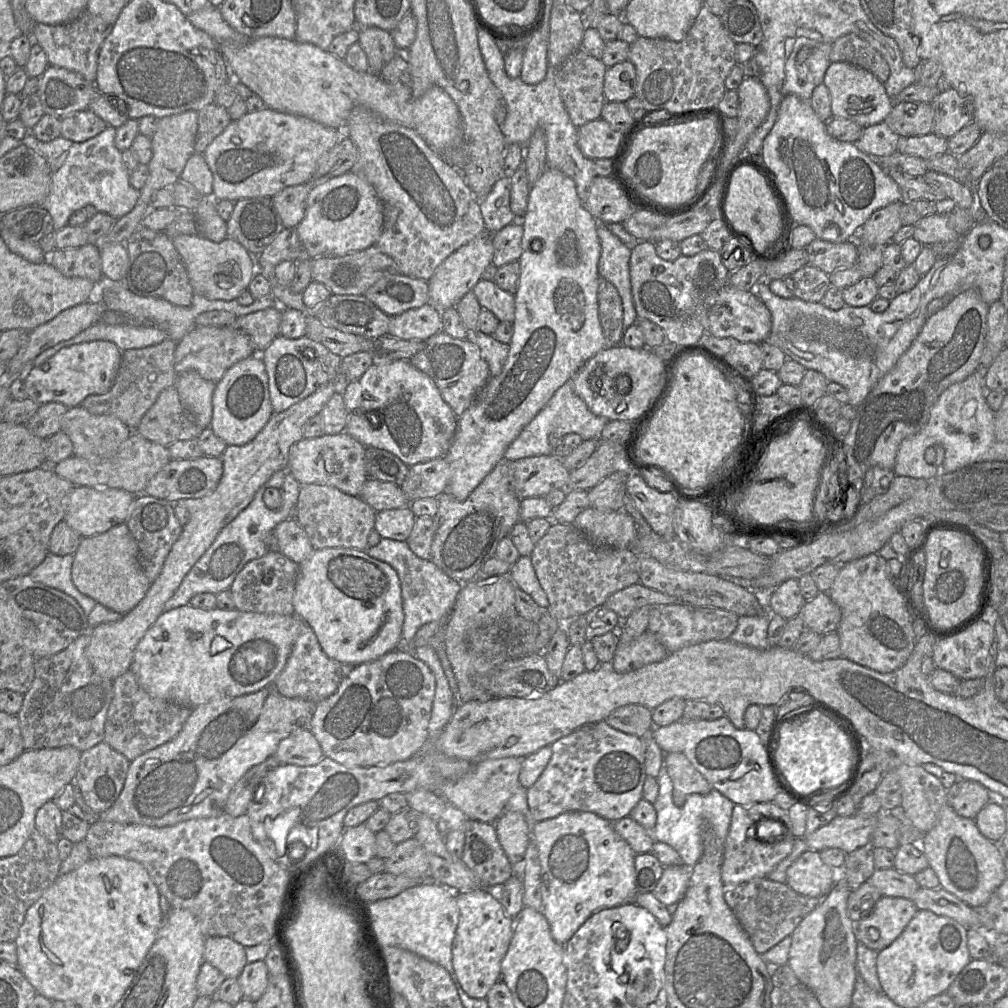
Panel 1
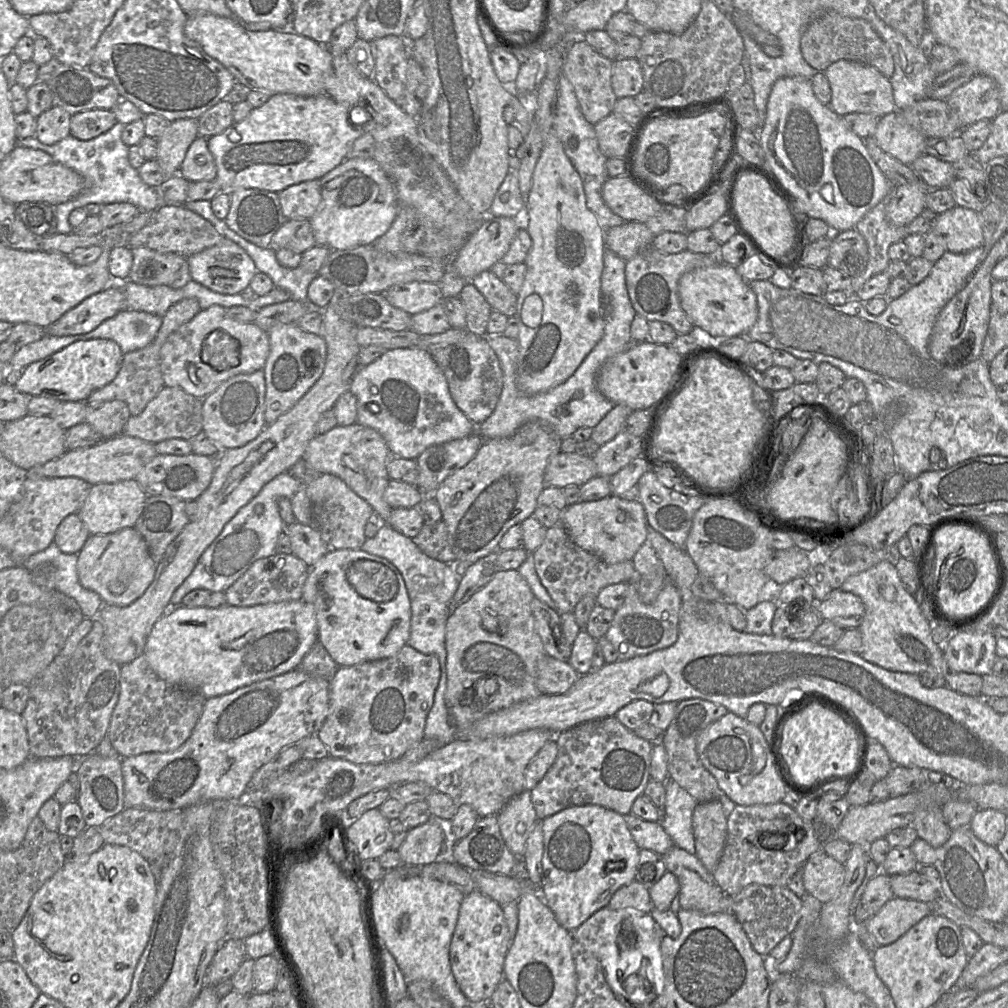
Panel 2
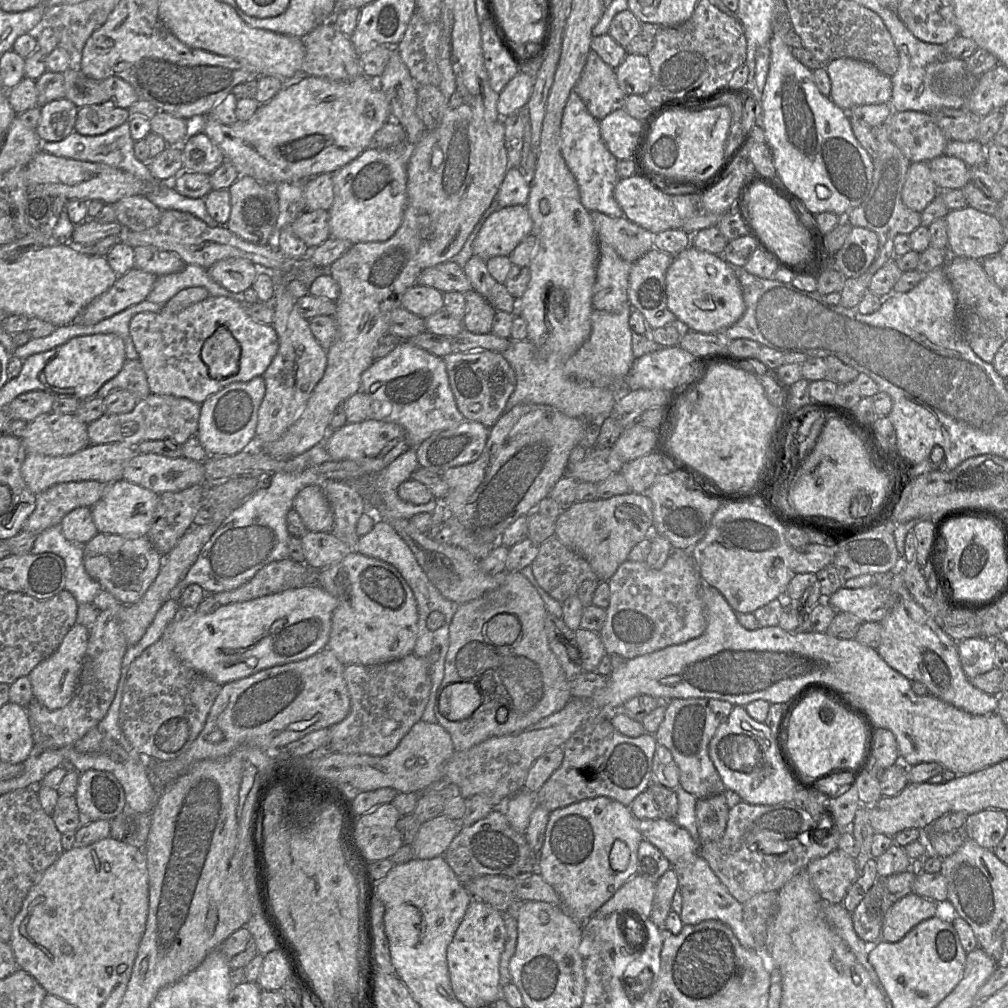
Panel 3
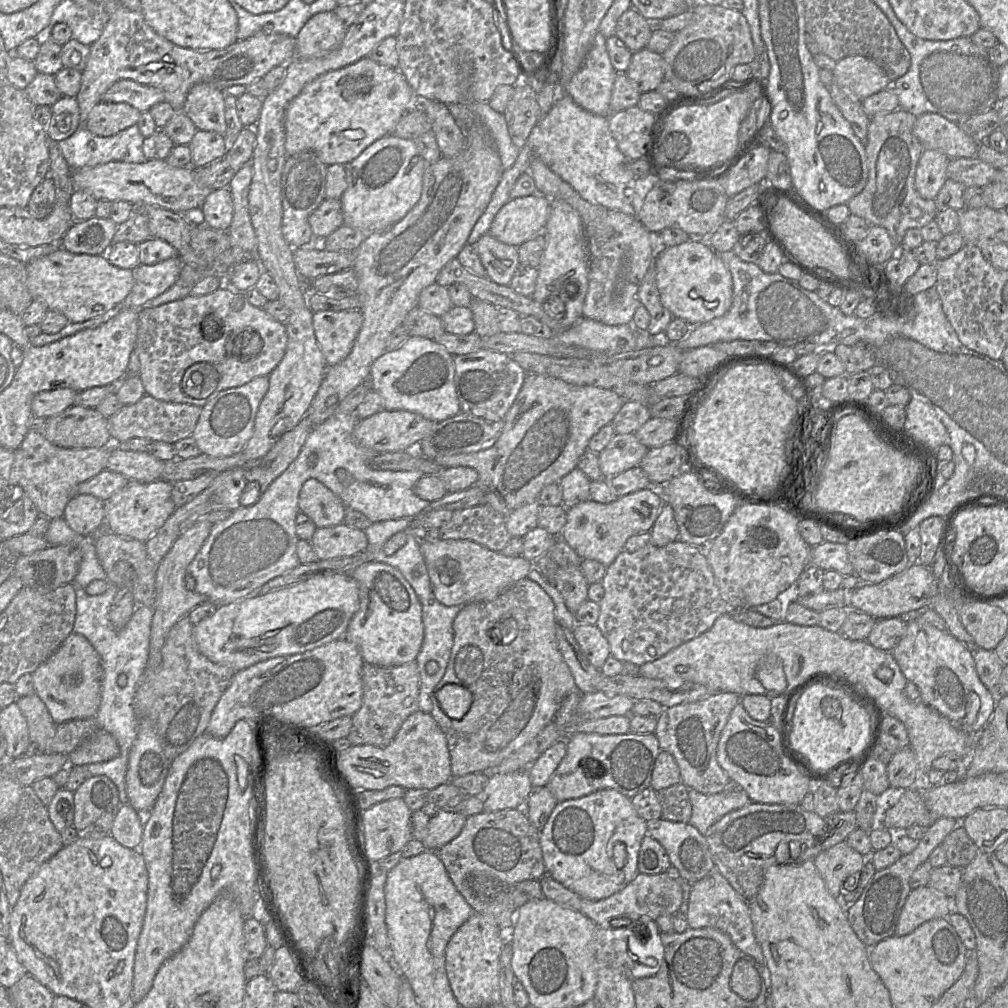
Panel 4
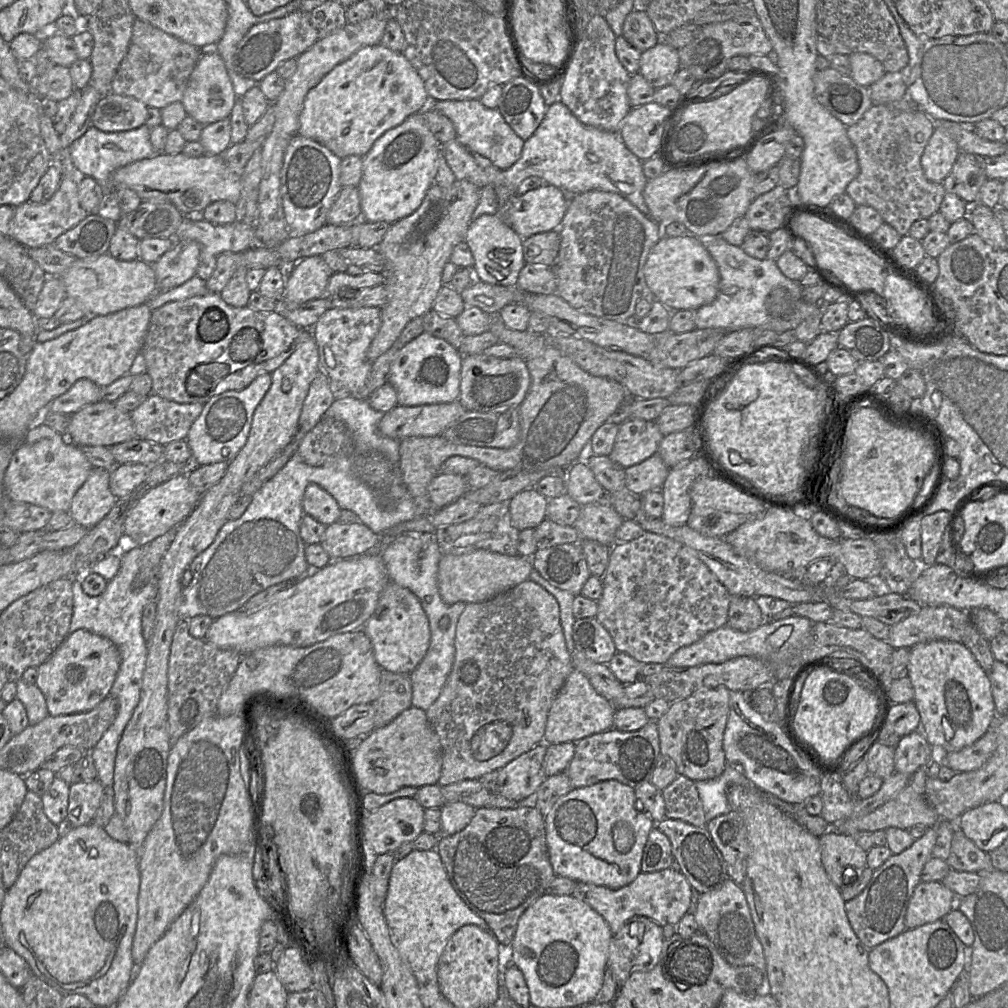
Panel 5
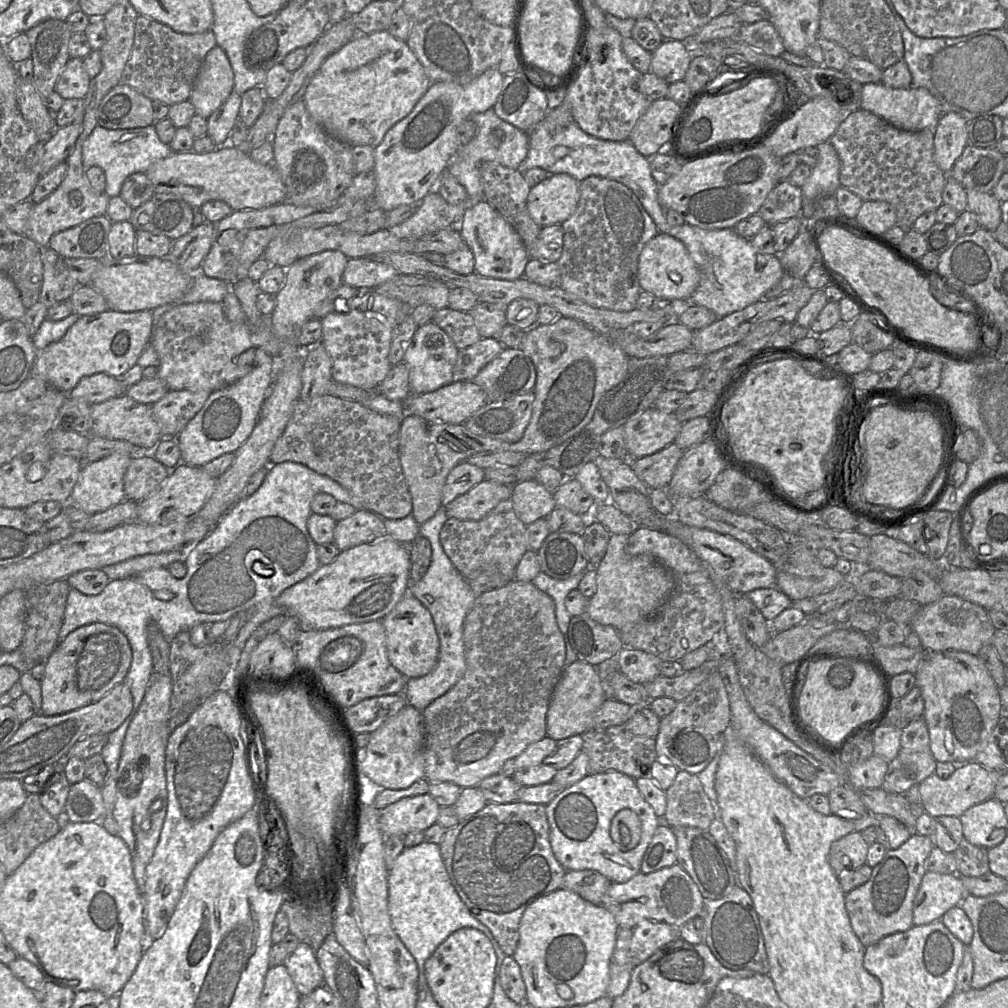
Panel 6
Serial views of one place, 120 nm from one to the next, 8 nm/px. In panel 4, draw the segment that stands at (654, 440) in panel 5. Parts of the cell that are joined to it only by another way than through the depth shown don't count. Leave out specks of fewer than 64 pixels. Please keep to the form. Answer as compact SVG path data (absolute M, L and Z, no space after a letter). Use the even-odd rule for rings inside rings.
M634 433L615 434L598 454L603 477L612 478L628 469L639 466L648 450Z

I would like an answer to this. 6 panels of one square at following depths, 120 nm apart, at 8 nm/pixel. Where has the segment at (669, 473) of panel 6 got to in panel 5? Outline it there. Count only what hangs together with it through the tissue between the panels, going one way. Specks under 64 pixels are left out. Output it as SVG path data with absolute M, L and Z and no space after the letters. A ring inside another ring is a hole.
M655 454L625 469L626 488L637 496L651 490L661 490L669 472L670 468Z

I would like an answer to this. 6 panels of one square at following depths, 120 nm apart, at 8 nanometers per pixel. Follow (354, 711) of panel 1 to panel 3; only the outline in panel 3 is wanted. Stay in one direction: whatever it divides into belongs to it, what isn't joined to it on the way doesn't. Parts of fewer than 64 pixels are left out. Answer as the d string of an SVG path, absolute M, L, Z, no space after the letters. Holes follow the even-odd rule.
M434 648L426 658L410 653L400 660L383 664L345 666L343 676L349 691L351 708L343 721L328 728L329 744L335 753L384 756L392 752L412 726L422 719L431 691L431 666L439 656L439 648Z

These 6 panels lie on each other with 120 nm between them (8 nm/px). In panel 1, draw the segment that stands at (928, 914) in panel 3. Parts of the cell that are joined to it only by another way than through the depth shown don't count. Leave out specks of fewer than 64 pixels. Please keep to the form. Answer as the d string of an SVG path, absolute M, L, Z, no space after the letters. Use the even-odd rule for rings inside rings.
M882 896L868 917L853 921L856 940L880 951L902 933L917 911L911 899Z

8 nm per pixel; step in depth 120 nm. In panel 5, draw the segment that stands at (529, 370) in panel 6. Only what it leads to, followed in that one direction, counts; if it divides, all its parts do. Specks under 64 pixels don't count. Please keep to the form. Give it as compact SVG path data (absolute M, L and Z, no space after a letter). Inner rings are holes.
M483 353L462 357L459 402L466 411L501 413L519 407L531 385L525 361L520 358L498 358Z

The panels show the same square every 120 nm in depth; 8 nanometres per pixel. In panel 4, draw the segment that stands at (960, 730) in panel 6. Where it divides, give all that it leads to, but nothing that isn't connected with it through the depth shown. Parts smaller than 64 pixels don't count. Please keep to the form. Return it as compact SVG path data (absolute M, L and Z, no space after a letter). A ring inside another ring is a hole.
M909 620L906 633L891 652L906 679L919 688L923 703L969 734L979 734L988 724L998 696L981 682L972 651L948 631Z

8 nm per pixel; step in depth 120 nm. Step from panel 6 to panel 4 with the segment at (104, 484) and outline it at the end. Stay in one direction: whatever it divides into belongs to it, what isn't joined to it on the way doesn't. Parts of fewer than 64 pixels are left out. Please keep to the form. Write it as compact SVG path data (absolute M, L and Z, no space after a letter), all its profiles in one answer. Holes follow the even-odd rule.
M89 494L73 495L63 519L71 530L82 536L96 536L105 523L105 502Z

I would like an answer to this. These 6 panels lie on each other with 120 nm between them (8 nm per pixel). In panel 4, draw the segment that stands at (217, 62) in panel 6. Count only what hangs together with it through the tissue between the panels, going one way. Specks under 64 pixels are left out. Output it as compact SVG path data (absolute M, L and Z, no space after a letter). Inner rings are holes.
M198 83L189 90L181 109L198 130L226 134L225 92L210 83Z

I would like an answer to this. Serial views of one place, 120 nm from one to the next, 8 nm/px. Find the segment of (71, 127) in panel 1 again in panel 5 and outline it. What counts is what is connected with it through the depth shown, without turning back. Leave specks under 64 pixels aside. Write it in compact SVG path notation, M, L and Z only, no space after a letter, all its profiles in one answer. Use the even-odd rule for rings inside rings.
M108 93L99 100L92 125L103 132L129 131L144 125L147 114L148 107L141 101Z

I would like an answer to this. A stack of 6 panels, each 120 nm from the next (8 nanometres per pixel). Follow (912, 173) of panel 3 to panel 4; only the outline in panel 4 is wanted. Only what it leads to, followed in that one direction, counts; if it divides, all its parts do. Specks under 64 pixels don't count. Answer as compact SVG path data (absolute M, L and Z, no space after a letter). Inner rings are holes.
M923 150L917 163L915 188L924 199L934 200L947 178L950 158L939 150Z

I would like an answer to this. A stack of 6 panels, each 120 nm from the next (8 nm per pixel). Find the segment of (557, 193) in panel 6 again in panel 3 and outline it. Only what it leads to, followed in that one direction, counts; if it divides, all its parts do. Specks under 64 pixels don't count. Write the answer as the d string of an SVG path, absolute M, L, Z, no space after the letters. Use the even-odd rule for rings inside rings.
M523 205L508 206L493 212L482 225L473 245L473 255L484 261L495 256L509 256L518 244L533 230L533 221Z

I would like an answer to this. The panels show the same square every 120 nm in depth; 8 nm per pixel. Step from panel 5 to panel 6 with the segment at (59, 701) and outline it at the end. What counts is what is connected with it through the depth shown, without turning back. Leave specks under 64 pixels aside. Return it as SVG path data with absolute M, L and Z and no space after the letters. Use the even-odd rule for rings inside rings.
M92 623L77 628L76 630L68 634L62 641L59 642L55 650L44 662L45 664L44 677L40 681L42 706L40 713L38 714L42 714L45 716L59 715L73 710L77 710L81 707L97 702L105 694L107 694L112 688L114 688L117 684L121 683L124 680L124 678L126 677L129 671L131 661L132 661L132 650L130 644L126 636L118 628L103 623Z

